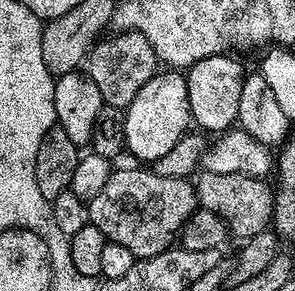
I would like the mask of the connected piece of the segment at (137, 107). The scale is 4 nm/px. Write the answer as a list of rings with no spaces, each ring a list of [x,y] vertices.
[[[160,70],[138,90],[138,98],[130,102],[124,113],[127,151],[137,156],[137,161],[153,162],[173,149],[177,139],[189,131],[192,124],[188,77],[180,70]]]

